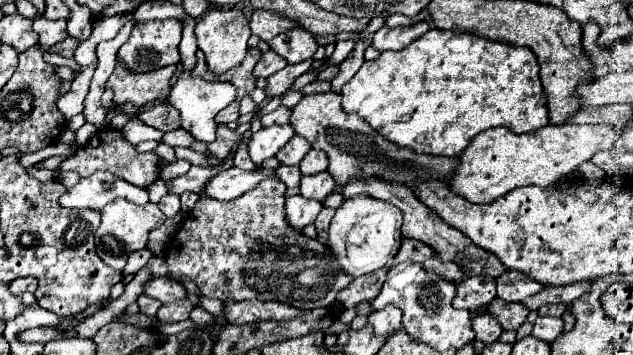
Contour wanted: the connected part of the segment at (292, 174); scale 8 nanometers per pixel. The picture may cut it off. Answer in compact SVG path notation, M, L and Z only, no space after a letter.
M278 165L276 167L276 177L286 183L286 187L296 187L300 183L300 171L298 165Z

